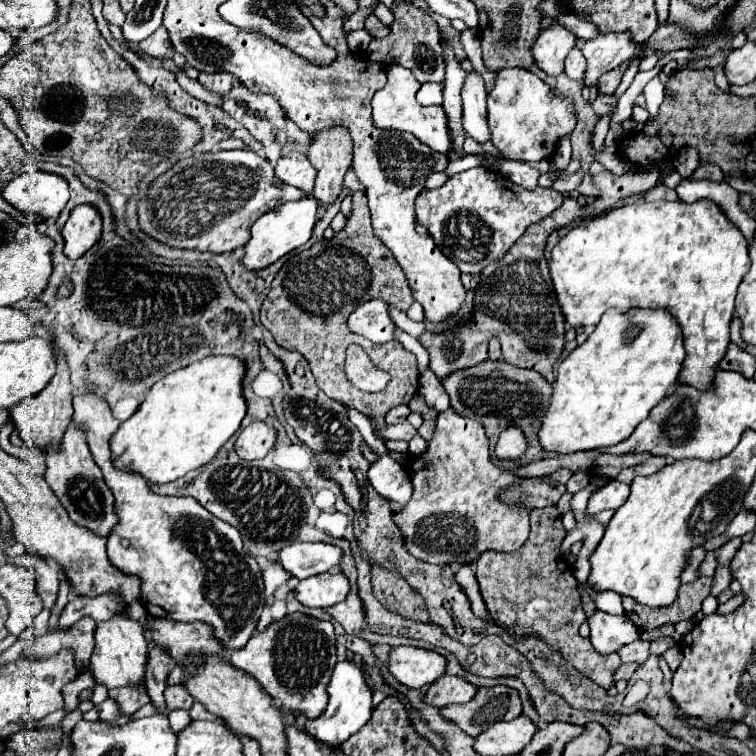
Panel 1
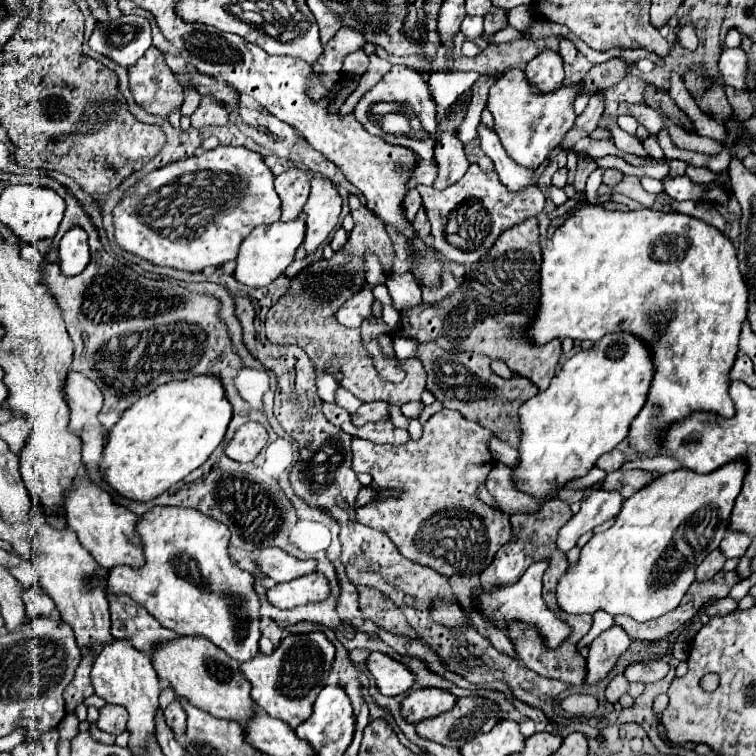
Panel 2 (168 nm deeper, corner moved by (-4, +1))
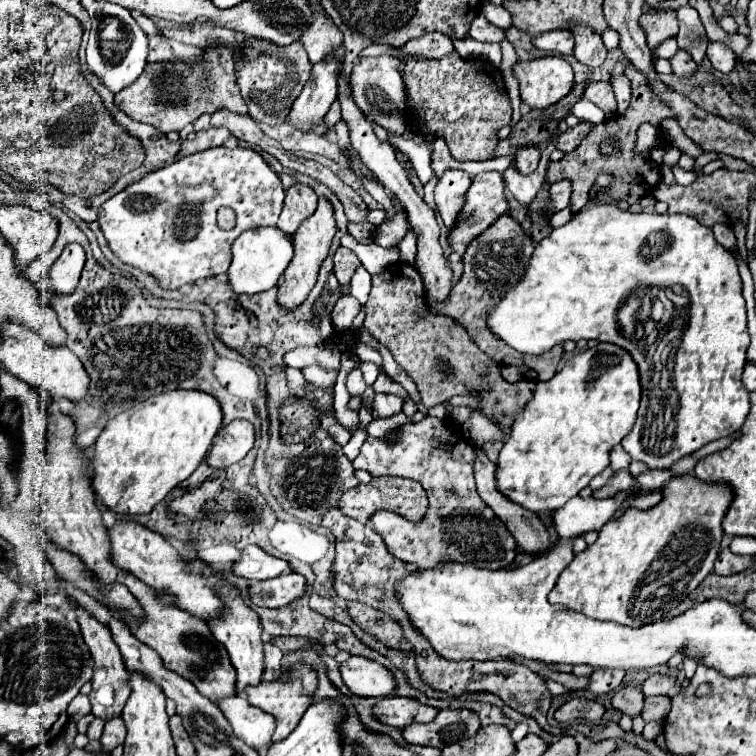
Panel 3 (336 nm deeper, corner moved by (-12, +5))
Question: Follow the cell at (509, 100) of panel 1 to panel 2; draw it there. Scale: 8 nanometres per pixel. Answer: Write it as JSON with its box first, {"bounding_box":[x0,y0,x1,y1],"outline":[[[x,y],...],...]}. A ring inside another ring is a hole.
{"bounding_box":[486,70,580,168],"outline":[[[522,70],[504,72],[504,76],[500,76],[496,84],[490,88],[486,106],[494,116],[494,130],[496,134],[500,134],[500,142],[506,154],[520,166],[538,168],[572,128],[576,120],[572,102],[578,98],[578,94],[580,84],[562,86],[552,94],[534,94]]]}

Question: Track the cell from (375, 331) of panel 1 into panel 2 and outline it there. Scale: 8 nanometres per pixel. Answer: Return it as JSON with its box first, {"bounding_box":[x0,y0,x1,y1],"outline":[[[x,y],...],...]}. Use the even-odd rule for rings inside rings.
{"bounding_box":[336,288,372,328],"outline":[[[370,288],[360,290],[358,294],[354,294],[352,298],[348,298],[348,302],[344,302],[338,310],[336,310],[336,320],[348,328],[360,328],[360,324],[372,316],[372,292]]]}

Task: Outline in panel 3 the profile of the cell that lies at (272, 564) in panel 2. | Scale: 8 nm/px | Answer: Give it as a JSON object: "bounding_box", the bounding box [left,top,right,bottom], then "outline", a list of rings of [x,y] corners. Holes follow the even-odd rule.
{"bounding_box":[232,546,292,582],"outline":[[[246,546],[242,550],[242,558],[234,564],[232,570],[236,576],[242,576],[250,582],[258,582],[258,580],[276,578],[284,572],[290,572],[292,568],[286,560],[268,554],[260,546]]]}

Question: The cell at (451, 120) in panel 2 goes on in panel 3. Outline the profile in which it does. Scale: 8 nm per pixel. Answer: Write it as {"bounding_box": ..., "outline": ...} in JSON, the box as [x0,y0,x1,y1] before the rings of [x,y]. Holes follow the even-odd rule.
{"bounding_box":[436,168,472,228],"outline":[[[450,168],[442,174],[442,178],[436,184],[436,206],[438,212],[448,228],[452,228],[452,222],[456,220],[456,214],[460,212],[460,206],[464,204],[464,194],[470,186],[472,178],[468,172]]]}

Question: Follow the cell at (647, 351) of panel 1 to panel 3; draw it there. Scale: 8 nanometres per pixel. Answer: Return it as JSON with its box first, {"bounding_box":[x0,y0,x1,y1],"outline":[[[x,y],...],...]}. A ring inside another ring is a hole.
{"bounding_box":[496,342,640,512],"outline":[[[600,342],[586,352],[574,354],[554,378],[536,384],[536,392],[522,414],[512,424],[510,438],[500,450],[496,462],[496,486],[512,502],[522,504],[528,510],[546,512],[562,508],[574,498],[588,482],[610,464],[610,450],[622,442],[632,430],[640,404],[640,372],[630,352],[622,346]]]}

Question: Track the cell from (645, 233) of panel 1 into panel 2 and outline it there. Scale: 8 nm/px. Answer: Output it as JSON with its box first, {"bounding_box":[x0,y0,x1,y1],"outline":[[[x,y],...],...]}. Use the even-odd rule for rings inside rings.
{"bounding_box":[528,206,748,454],"outline":[[[580,206],[578,210],[574,210],[574,214],[556,228],[554,236],[550,238],[550,242],[542,248],[542,266],[540,266],[540,306],[536,310],[536,318],[532,320],[532,326],[528,326],[528,342],[532,344],[544,344],[550,342],[554,338],[562,340],[562,338],[572,338],[572,340],[600,340],[604,334],[608,332],[630,332],[636,334],[638,338],[642,338],[642,342],[646,342],[646,346],[650,348],[650,356],[652,356],[652,364],[656,368],[656,374],[652,378],[652,386],[648,392],[648,400],[644,404],[644,408],[640,410],[640,414],[632,420],[632,426],[628,430],[628,444],[634,452],[638,454],[658,454],[662,450],[662,438],[666,434],[666,430],[674,424],[684,420],[684,416],[688,416],[690,412],[714,412],[718,416],[724,418],[732,418],[734,416],[734,404],[728,396],[728,372],[736,360],[736,352],[738,352],[738,336],[740,336],[740,328],[742,328],[742,320],[746,318],[746,306],[748,306],[748,288],[742,280],[742,274],[738,270],[738,260],[736,260],[736,248],[732,246],[730,238],[724,236],[720,230],[708,226],[702,220],[696,220],[692,216],[680,214],[680,212],[672,212],[672,214],[664,214],[662,210],[650,210],[650,208],[642,208],[642,210],[630,210],[630,212],[620,212],[620,210],[606,210],[602,206]],[[650,308],[656,308],[658,312],[666,310],[666,324],[656,324],[650,318]]]}

